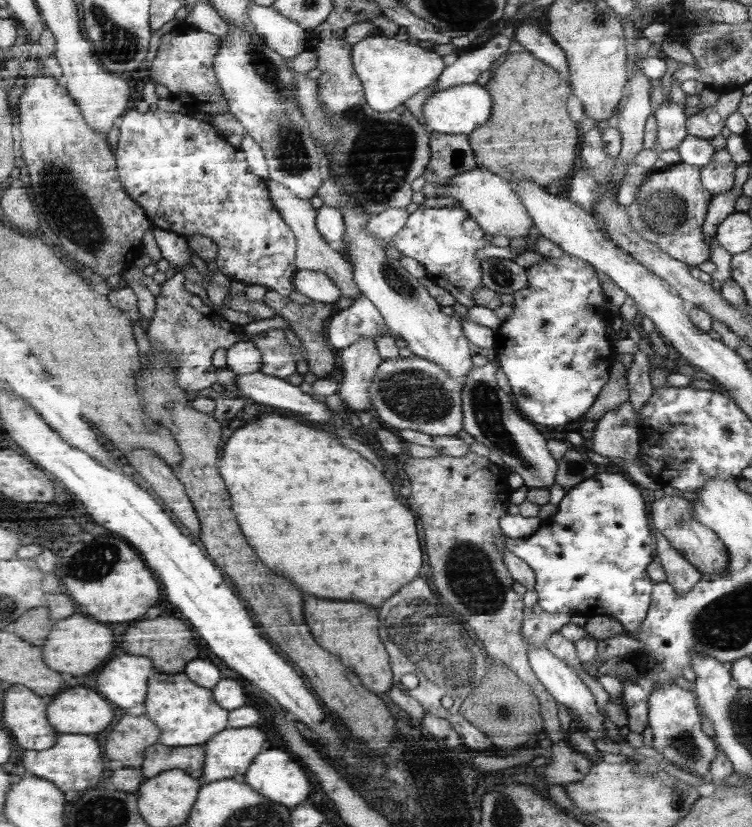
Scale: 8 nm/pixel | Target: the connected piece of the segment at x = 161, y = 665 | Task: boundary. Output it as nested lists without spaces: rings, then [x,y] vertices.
[[[160,616],[160,618],[154,618],[154,620],[136,622],[124,634],[122,648],[128,654],[134,652],[136,656],[150,656],[154,666],[162,672],[184,672],[186,662],[198,658],[198,644],[196,644],[194,632],[190,630],[190,626],[186,622],[172,618],[172,616],[166,616],[166,618]]]

